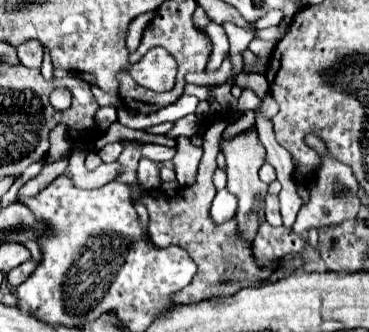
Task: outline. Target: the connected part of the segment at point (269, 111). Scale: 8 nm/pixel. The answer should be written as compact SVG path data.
M268 94L262 99L260 110L258 112L255 112L255 115L260 113L266 117L272 118L278 113L278 111L279 107L277 102L270 94Z

